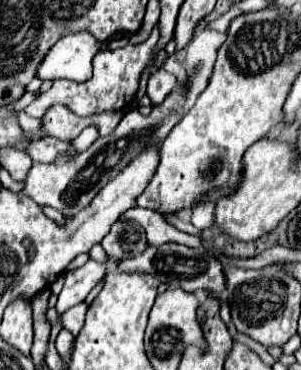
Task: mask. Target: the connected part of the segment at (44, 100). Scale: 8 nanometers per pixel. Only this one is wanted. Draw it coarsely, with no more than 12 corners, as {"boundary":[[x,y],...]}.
{"boundary":[[160,33],[100,51],[84,83],[58,79],[26,113],[60,103],[86,117],[124,109]]}

